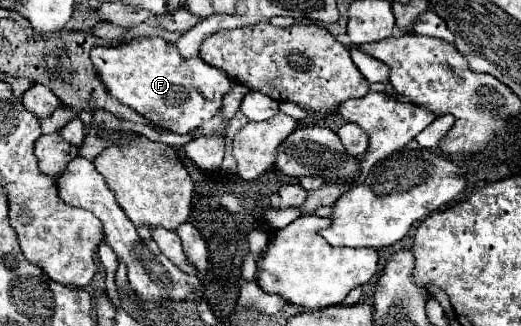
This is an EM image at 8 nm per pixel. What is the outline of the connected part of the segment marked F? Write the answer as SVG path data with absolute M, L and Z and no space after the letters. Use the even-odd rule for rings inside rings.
M132 38L118 46L96 46L90 58L112 96L174 134L188 134L208 122L222 106L222 94L234 84L224 70L200 58L182 58L178 48L162 38Z

